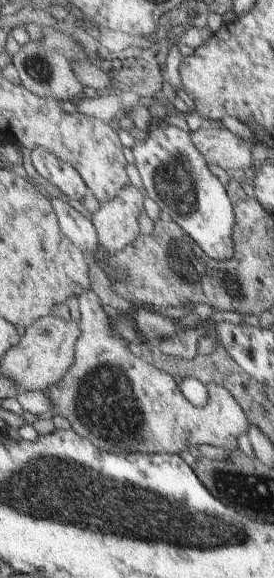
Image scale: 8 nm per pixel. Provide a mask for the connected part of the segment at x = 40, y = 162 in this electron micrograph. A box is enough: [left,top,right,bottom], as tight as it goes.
[31,147,90,201]

